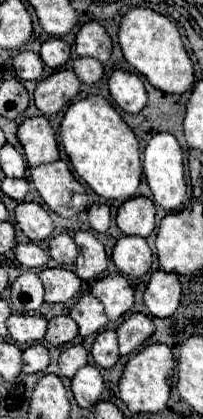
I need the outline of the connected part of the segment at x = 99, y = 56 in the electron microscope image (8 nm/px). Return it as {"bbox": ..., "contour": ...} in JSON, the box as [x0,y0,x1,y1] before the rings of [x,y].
{"bbox":[74,20,112,62],"contour":[[[90,20],[76,34],[74,50],[78,56],[90,56],[100,62],[106,62],[112,54],[112,40],[96,20]]]}

